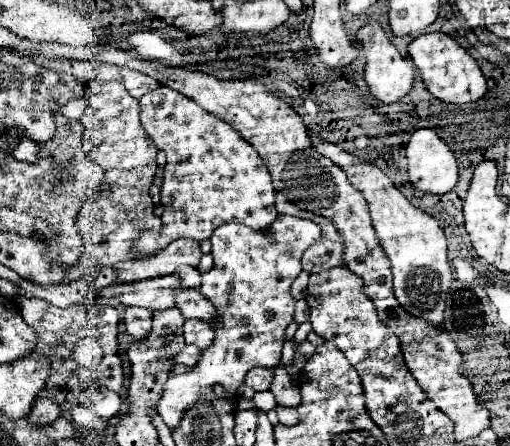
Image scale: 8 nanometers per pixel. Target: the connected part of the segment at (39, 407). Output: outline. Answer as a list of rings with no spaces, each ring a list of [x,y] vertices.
[[[37,398],[31,408],[29,420],[35,424],[51,424],[59,416],[61,416],[61,408],[57,402],[53,402],[49,398]]]

